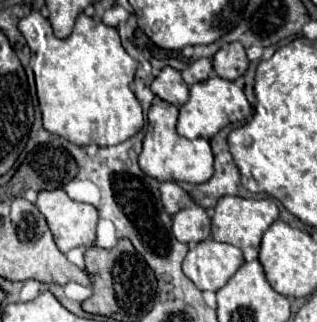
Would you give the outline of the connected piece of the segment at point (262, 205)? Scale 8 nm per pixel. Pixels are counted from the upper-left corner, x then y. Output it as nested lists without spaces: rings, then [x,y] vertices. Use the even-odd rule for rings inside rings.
[[[221,197],[215,205],[215,215],[211,217],[211,235],[215,241],[235,245],[243,251],[245,261],[255,261],[259,253],[259,243],[267,227],[277,221],[279,211],[271,199],[243,199],[243,197]]]

